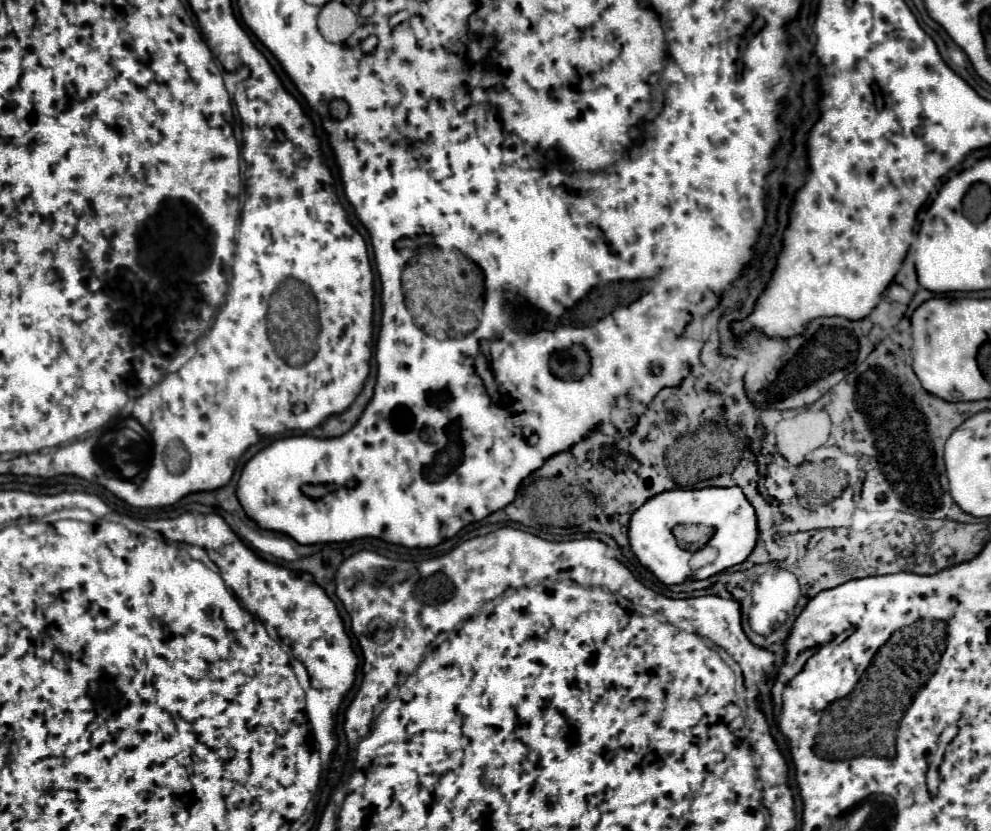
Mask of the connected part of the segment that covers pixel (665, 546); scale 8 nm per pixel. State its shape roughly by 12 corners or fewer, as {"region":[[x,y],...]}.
{"region":[[733,488],[667,490],[637,508],[629,544],[663,584],[705,579],[673,526],[713,518],[713,574],[755,548],[755,510]]}

